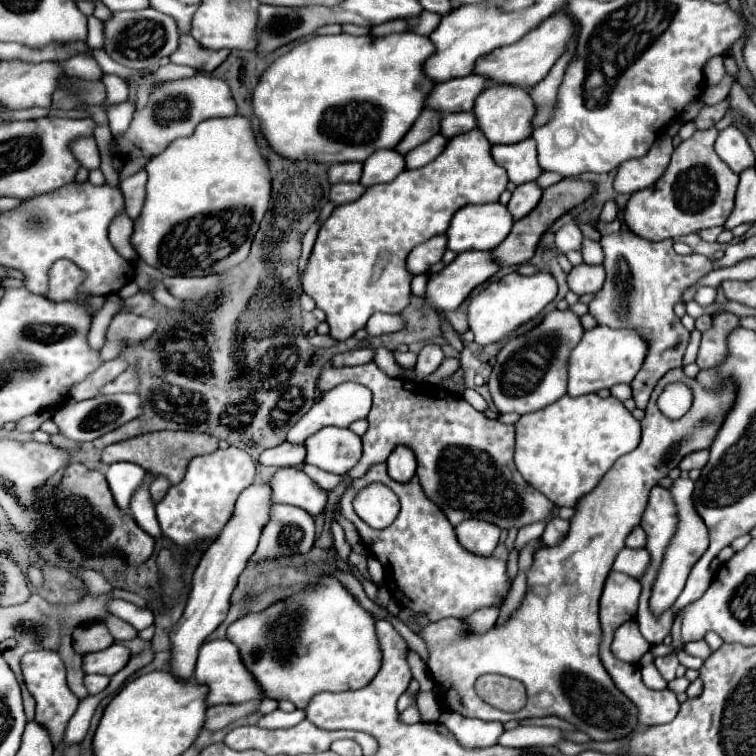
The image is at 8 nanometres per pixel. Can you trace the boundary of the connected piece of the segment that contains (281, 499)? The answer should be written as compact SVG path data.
M281 468L269 480L269 484L273 488L273 502L303 508L313 518L325 512L327 490L319 488L305 472L295 468Z

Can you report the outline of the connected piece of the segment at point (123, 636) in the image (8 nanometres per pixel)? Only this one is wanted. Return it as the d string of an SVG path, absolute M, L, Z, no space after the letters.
M117 618L117 630L111 630L111 636L113 636L117 642L121 642L121 640L131 640L131 638L137 636L137 630L135 630L131 624L127 624L127 622L123 622L123 620Z

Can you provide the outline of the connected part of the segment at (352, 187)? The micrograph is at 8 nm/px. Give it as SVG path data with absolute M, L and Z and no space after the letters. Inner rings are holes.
M355 182L355 184L333 184L333 186L331 186L329 200L339 206L339 204L353 202L353 200L361 198L365 190L367 190L367 188L365 188L363 184L359 184L359 182Z

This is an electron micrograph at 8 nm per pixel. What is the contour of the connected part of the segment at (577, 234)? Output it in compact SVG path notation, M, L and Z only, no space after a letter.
M567 224L555 234L555 246L563 254L567 254L571 250L581 252L581 244L583 244L583 234L575 224Z

